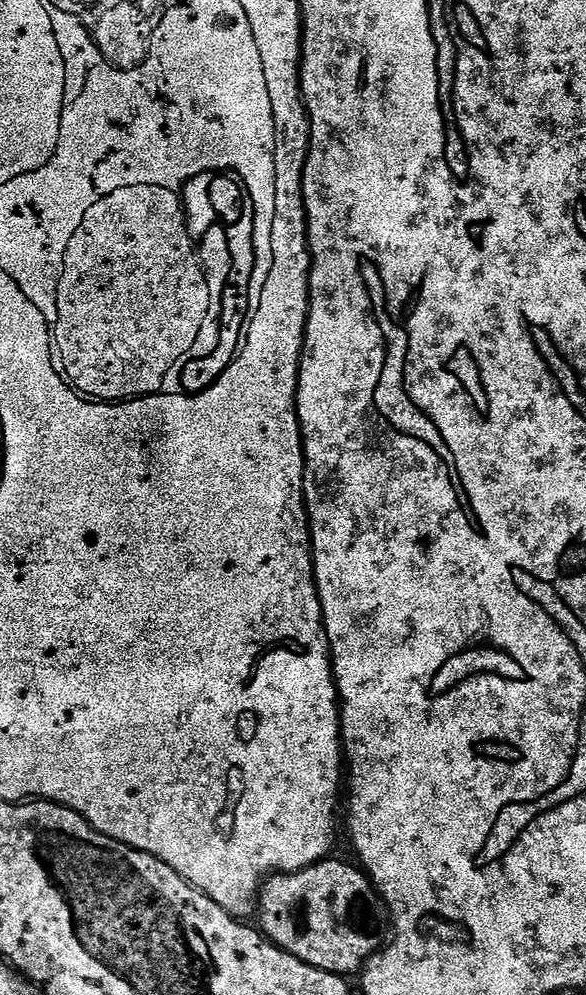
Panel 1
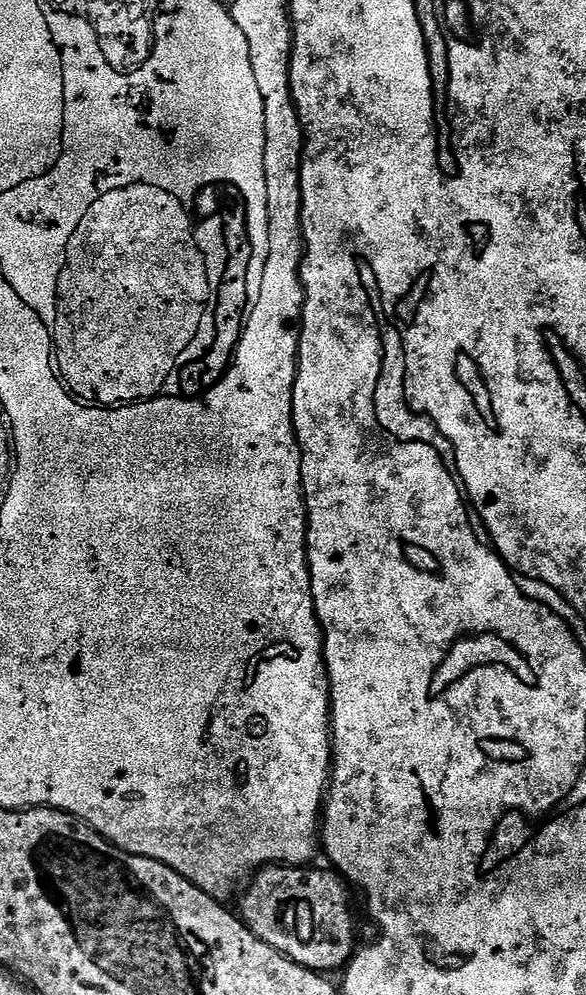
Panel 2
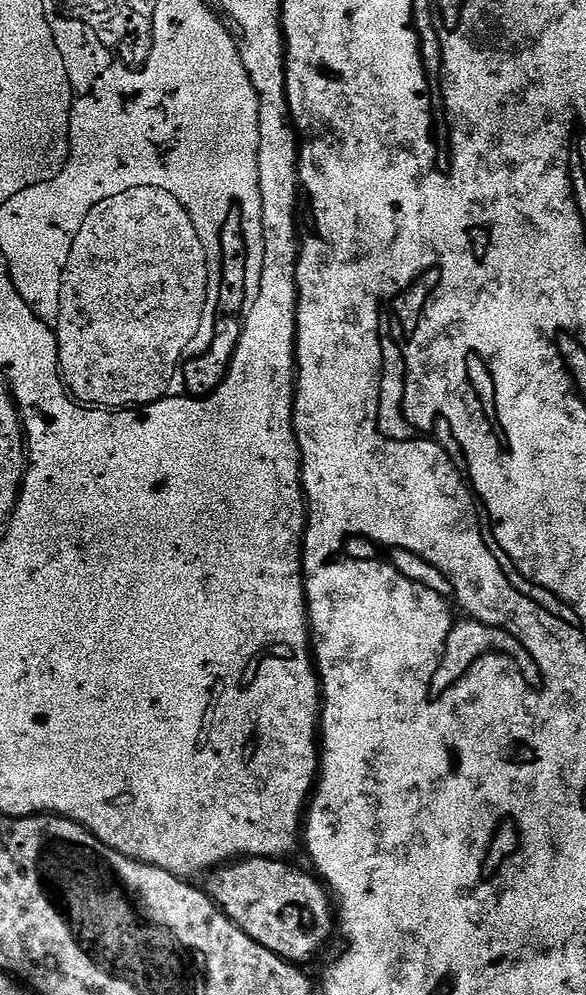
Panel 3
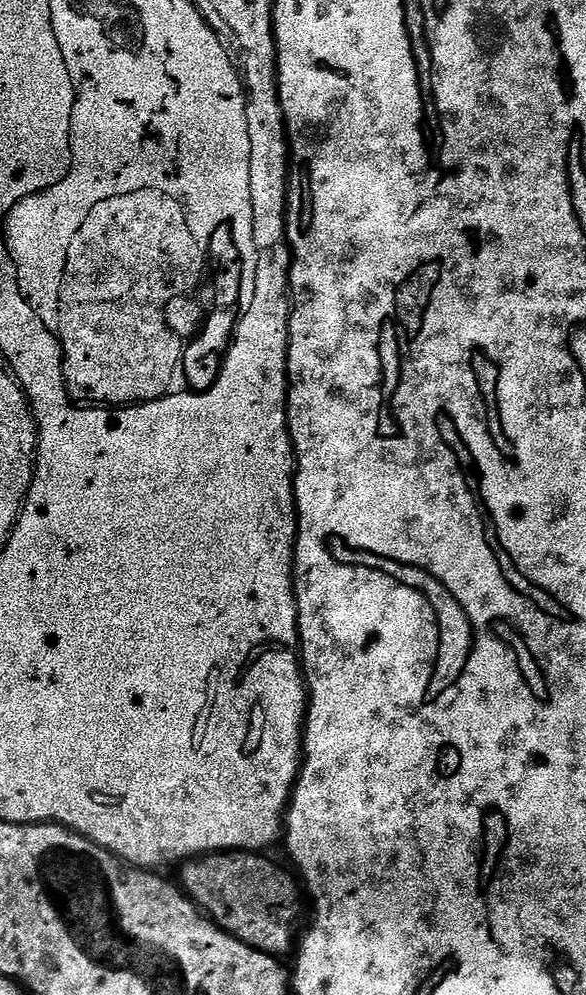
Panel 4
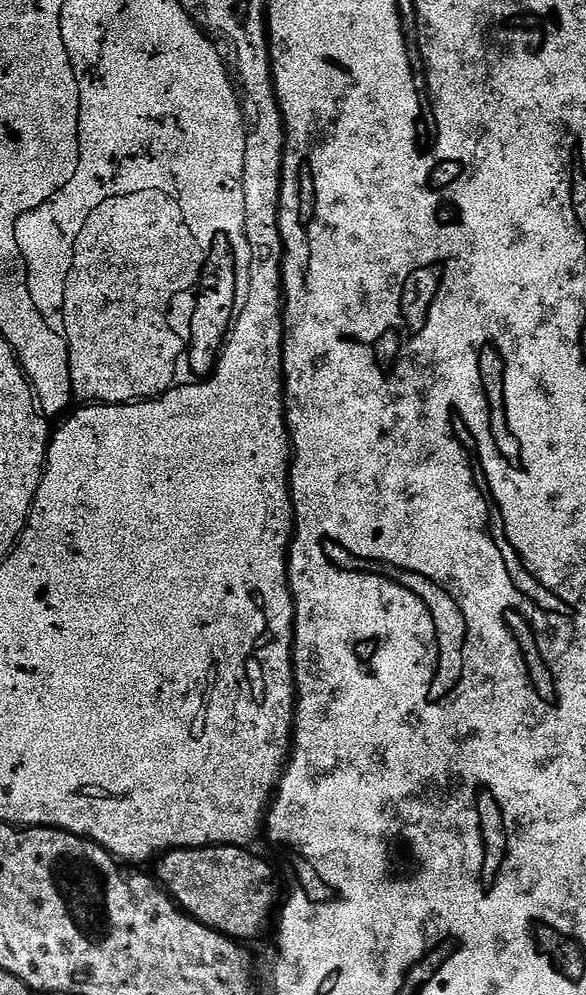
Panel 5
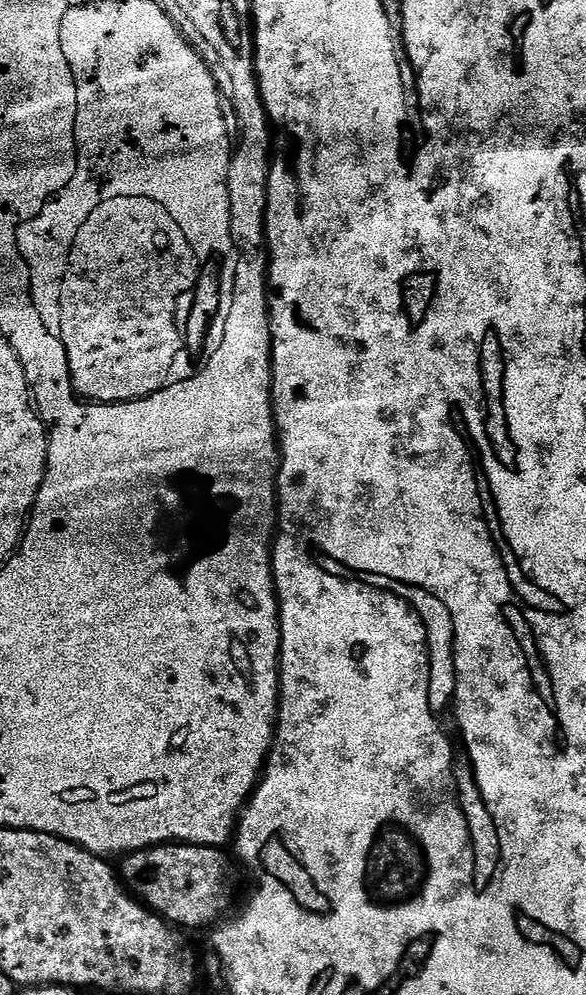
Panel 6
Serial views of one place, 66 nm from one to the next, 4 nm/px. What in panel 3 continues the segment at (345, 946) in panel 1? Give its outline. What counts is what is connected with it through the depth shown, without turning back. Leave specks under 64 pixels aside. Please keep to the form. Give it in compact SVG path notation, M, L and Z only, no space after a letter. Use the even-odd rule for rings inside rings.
M240 858L207 873L206 891L212 901L254 942L284 960L304 962L334 932L334 900L311 871L303 872L284 858Z

